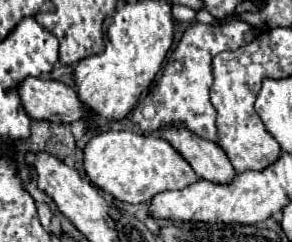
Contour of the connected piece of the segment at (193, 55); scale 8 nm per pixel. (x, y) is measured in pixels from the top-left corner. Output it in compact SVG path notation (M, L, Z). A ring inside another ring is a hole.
M231 21L227 25L203 25L203 23L195 23L191 25L181 41L177 43L177 47L173 49L171 57L167 59L165 71L161 75L161 79L151 87L149 95L133 109L133 123L139 125L139 129L145 135L159 135L163 127L171 127L171 125L183 125L185 129L189 129L191 133L195 133L201 139L209 139L209 141L217 141L217 127L215 127L215 107L209 101L209 89L213 85L213 67L211 67L211 59L221 53L221 51L229 51L229 49L239 49L247 43L251 43L255 39L255 29L249 23L243 21ZM145 105L153 105L157 109L153 119L145 119L141 115L141 109Z

